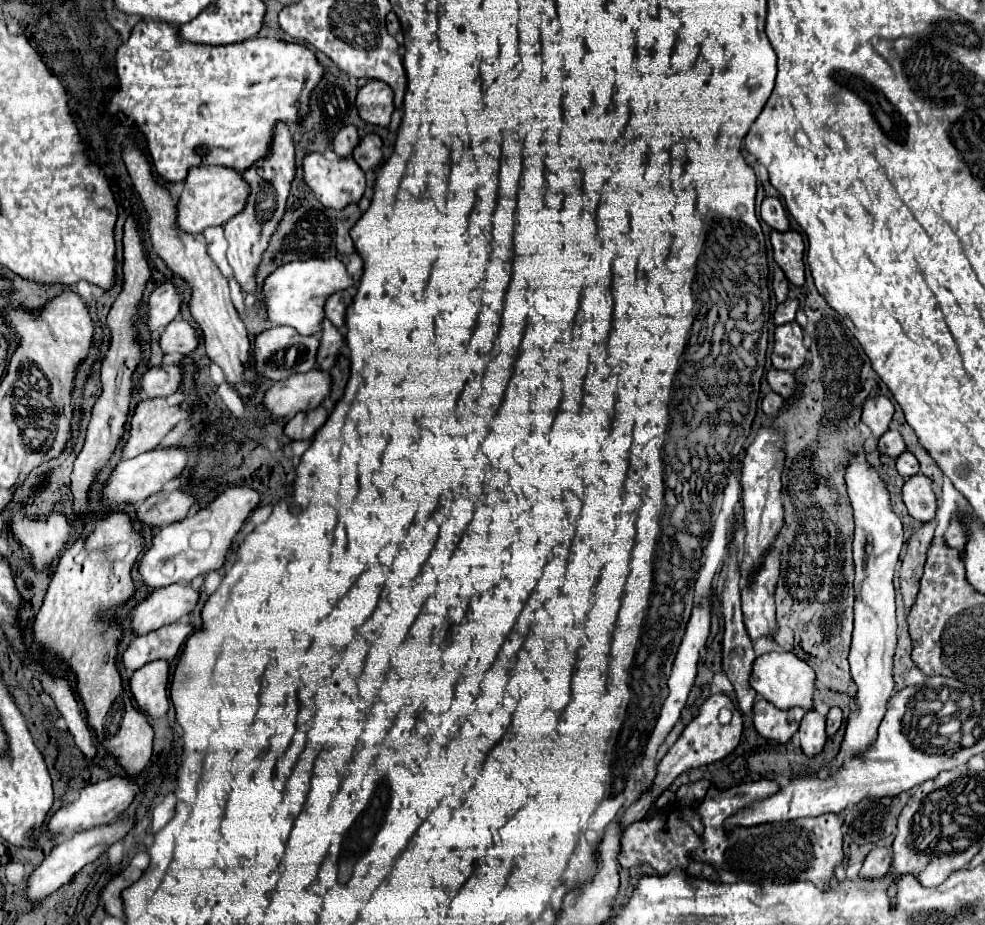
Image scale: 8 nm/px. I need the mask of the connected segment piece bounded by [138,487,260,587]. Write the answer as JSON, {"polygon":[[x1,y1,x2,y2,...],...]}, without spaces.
{"polygon":[[232,487,216,497,208,507,198,509,182,521,162,527,138,565,142,581,148,587,166,587,180,581,190,583,198,575,218,571,226,561,226,553,234,541,234,535,240,531,248,515,258,507,258,503,260,495,252,487]]}

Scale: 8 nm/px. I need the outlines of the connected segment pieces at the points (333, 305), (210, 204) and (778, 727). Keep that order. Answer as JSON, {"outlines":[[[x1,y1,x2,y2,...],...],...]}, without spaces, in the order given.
{"outlines":[[[340,291,334,293,328,301,326,301,326,317,336,325,336,327,344,327,346,321,346,309,352,303,352,291]],[[196,167,190,169,184,191,178,203,178,225,186,233,202,233,208,227,224,225,224,221,238,215,250,197,250,187,240,171,230,167]],[[758,699,754,705,754,727,756,731,766,737,766,739,774,739,778,743,788,743,790,737,796,733,798,725,800,725,800,717,804,717,804,709,802,707,792,707,786,711,776,709,772,703]]]}

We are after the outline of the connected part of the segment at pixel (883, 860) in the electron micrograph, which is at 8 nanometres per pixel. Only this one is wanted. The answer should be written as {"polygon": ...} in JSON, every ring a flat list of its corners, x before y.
{"polygon":[[882,847,882,849,872,849,860,869,860,877,872,877,872,879,880,879,890,871,892,865,892,855,890,849]]}

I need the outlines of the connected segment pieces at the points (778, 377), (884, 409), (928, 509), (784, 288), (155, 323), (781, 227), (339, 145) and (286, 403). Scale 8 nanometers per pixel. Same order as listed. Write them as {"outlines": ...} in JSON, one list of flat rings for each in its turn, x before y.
{"outlines":[[[770,369,768,375,766,375,766,381,772,387,772,391,776,391,778,395,782,395,784,399,788,399,788,397,792,397,792,393,796,393,796,379,788,371]],[[882,395,868,399,862,409,862,419,872,429,874,437,882,437,888,431,892,415,894,415,894,405,888,397]],[[916,473,910,479,906,479,904,487,902,487,902,495,904,495,904,503,908,507,908,513,916,519,916,521,930,521,936,515,936,497,932,491,932,479]],[[780,267,774,269,774,277,772,277,772,289,774,289,774,295,776,295,776,301,778,303,784,303,786,297,788,297,788,279,784,275,784,271]],[[170,281,154,289,146,307,146,323,150,331,158,331,166,327,170,321,174,321,182,309,182,301,182,293]],[[766,197,762,201,762,207,760,207,760,215,762,219,776,231,786,231,790,225,788,225,788,217,786,217,786,211,780,203,780,199,776,197]],[[348,125,344,129,340,129,340,133,336,135,336,139,332,141,334,151,338,153,338,157,352,157,352,151,358,147,360,143,360,135,358,129]],[[312,369,308,373,292,375,286,381,274,383,264,397,264,403,266,409,276,417,294,417,300,411,318,407,330,395,330,387,330,373]]]}

